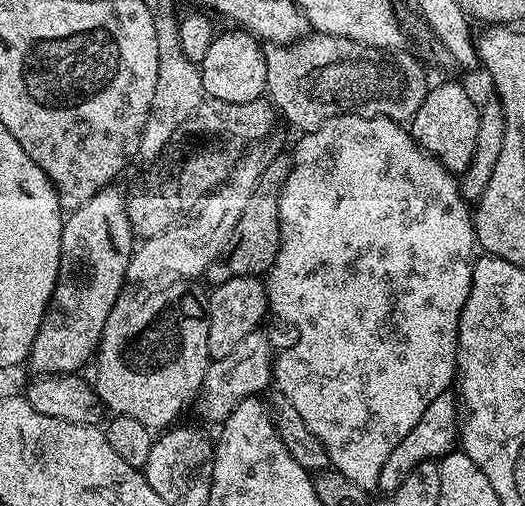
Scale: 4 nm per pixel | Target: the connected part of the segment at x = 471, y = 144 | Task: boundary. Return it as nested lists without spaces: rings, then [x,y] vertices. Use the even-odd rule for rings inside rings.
[[[443,82],[428,89],[421,108],[417,108],[409,123],[409,133],[432,158],[436,158],[446,170],[459,176],[469,168],[473,152],[477,148],[477,124],[480,107],[467,95],[463,86],[455,82]]]

